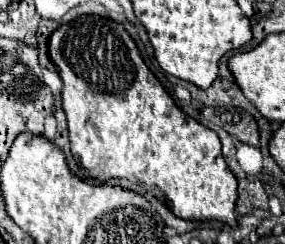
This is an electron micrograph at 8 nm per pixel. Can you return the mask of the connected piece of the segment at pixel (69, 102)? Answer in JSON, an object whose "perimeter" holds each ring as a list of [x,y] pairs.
{"perimeter":[[[80,16],[60,26],[48,40],[50,58],[64,82],[62,102],[68,118],[70,146],[76,162],[92,180],[124,178],[136,188],[148,190],[164,200],[168,210],[182,220],[222,222],[232,228],[236,222],[236,180],[224,162],[220,138],[194,118],[186,116],[166,94],[162,84],[144,64],[134,40],[122,24],[100,16]]]}

